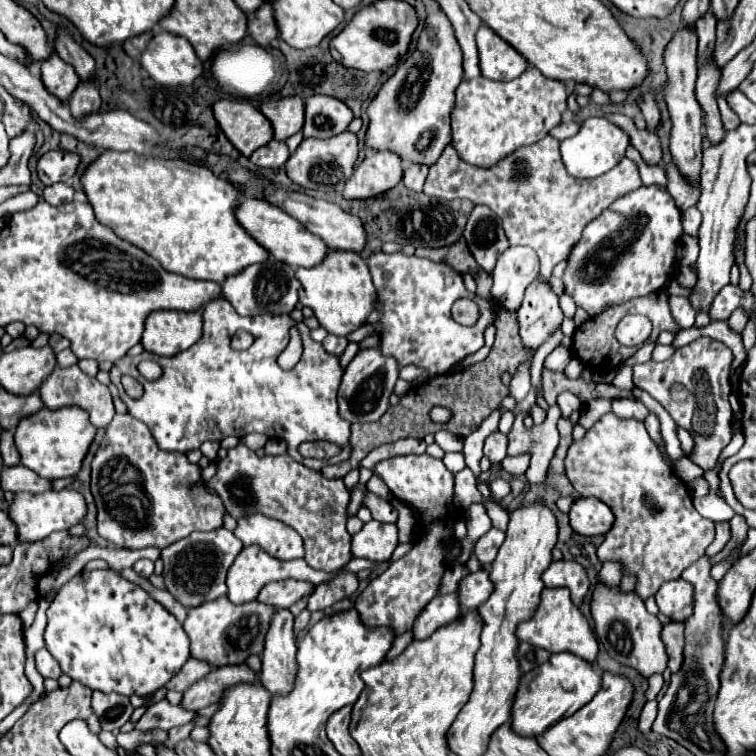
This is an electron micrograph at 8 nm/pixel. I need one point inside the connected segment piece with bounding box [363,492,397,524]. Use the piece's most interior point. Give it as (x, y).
(381, 510)

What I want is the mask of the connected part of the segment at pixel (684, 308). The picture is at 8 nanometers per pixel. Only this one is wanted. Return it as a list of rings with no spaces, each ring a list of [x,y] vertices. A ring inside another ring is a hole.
[[[669,296],[669,308],[671,308],[671,314],[673,314],[675,322],[681,328],[691,328],[693,326],[695,312],[689,306],[689,300],[685,296]]]

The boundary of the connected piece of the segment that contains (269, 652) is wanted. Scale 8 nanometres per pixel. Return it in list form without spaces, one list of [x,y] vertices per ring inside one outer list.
[[[277,610],[267,632],[265,650],[261,654],[261,686],[273,694],[283,696],[293,690],[297,676],[295,660],[295,638],[293,638],[293,616],[289,610]]]

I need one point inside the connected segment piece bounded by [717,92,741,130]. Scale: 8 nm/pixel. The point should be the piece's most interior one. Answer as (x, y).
(730, 121)

